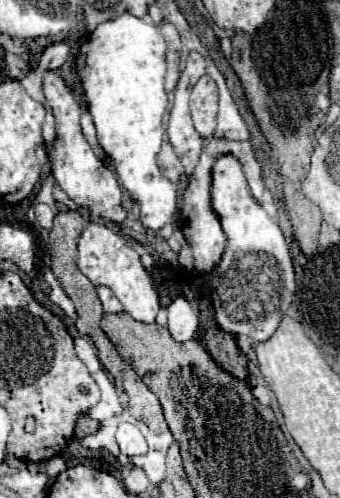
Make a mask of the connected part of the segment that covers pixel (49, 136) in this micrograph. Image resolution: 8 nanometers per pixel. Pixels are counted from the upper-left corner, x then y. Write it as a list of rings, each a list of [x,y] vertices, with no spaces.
[[[49,111],[49,117],[43,123],[43,139],[45,139],[47,145],[51,145],[53,139],[55,139],[55,119],[53,119],[51,111]]]

